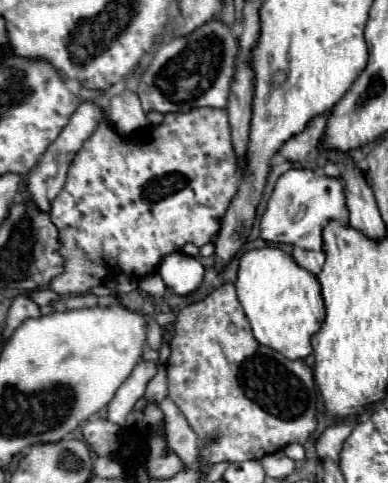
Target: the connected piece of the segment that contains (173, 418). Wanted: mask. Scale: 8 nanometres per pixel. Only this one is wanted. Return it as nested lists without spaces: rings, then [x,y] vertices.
[[[169,397],[159,403],[159,409],[165,415],[165,435],[169,449],[173,449],[185,465],[195,467],[195,461],[199,457],[197,435],[193,435],[193,429],[189,427],[185,415]]]

